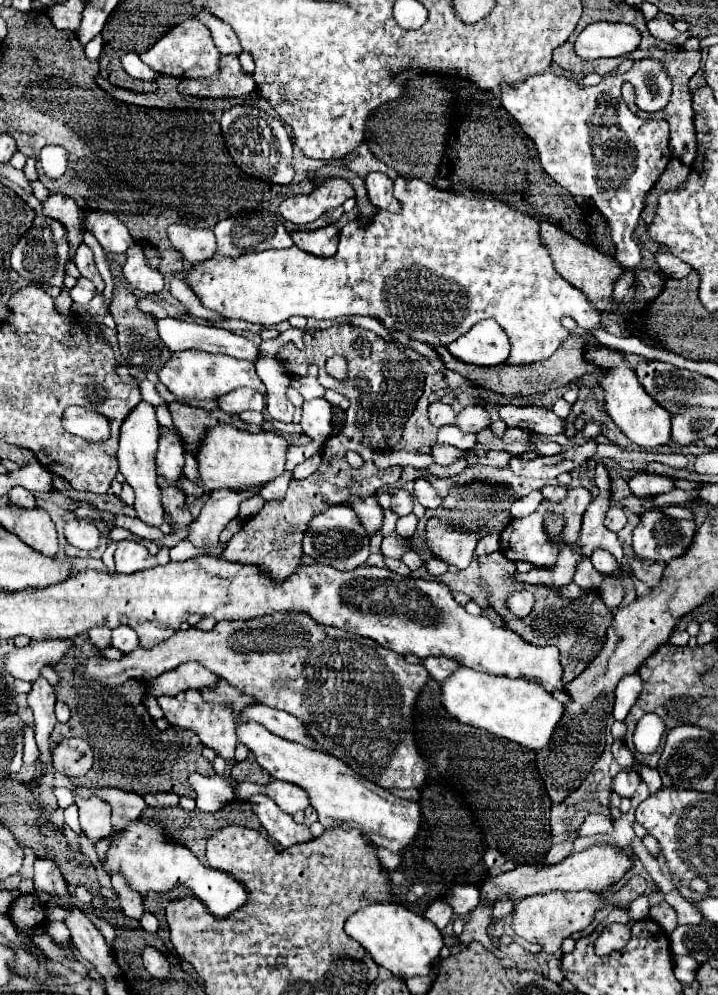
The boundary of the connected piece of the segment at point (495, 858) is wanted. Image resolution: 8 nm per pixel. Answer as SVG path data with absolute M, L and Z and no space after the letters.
M488 849L488 853L486 853L484 861L486 861L488 869L494 869L494 867L502 867L502 865L506 863L504 855L502 855L498 849Z

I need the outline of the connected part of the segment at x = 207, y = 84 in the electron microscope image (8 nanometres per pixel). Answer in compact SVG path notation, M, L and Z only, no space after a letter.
M224 55L220 65L220 75L214 81L182 79L178 93L194 97L242 97L256 89L254 75L244 73L238 55Z

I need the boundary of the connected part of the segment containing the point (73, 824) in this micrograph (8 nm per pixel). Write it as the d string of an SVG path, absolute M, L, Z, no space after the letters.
M72 805L72 807L68 807L68 809L64 811L64 821L66 821L66 825L68 825L70 829L74 829L80 837L86 837L84 831L80 829L80 825L78 825L78 809L76 809L76 805Z

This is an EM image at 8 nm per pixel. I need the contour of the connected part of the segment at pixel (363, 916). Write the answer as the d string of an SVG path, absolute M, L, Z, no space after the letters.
M374 903L364 909L358 909L354 915L348 917L344 931L362 947L366 947L378 965L386 967L394 977L400 979L430 975L434 959L444 947L444 937L434 923L396 903Z

